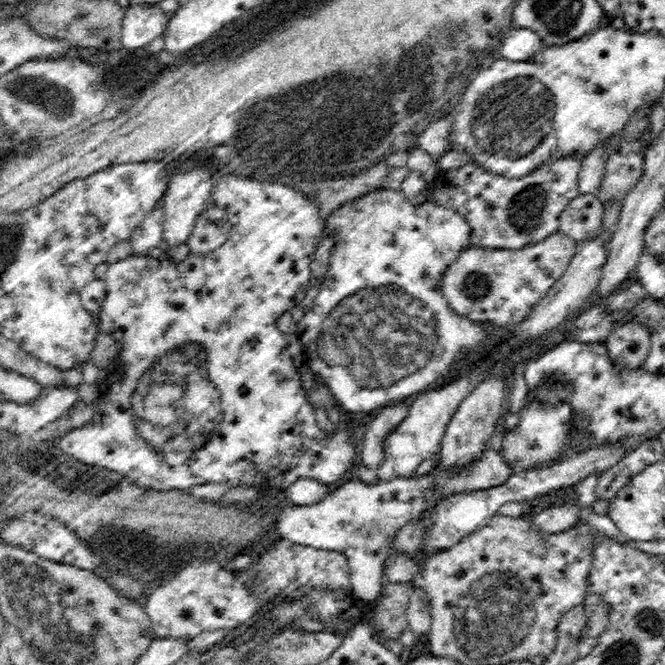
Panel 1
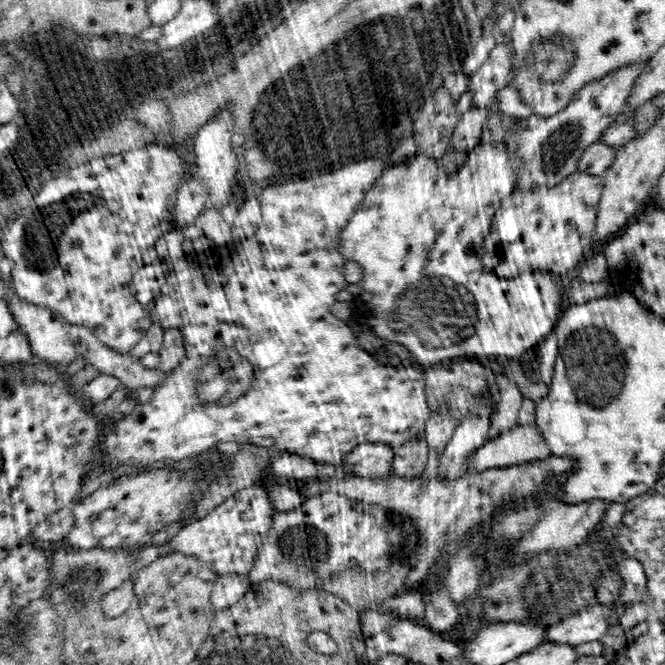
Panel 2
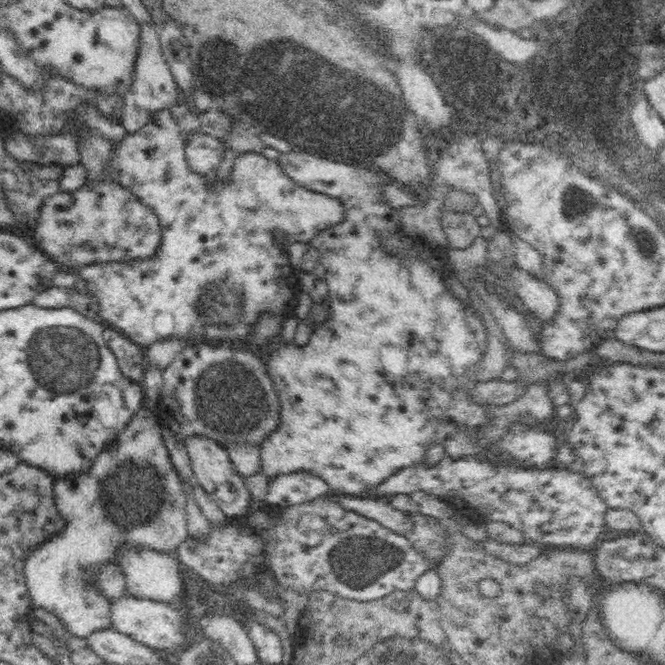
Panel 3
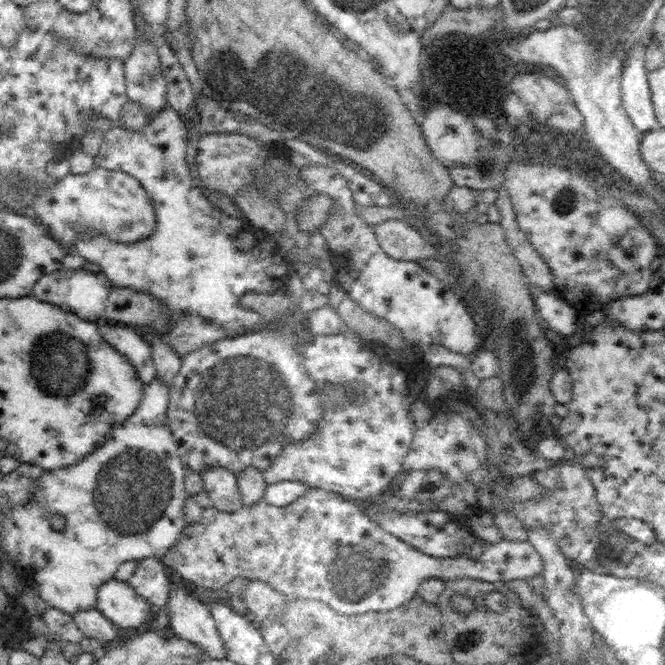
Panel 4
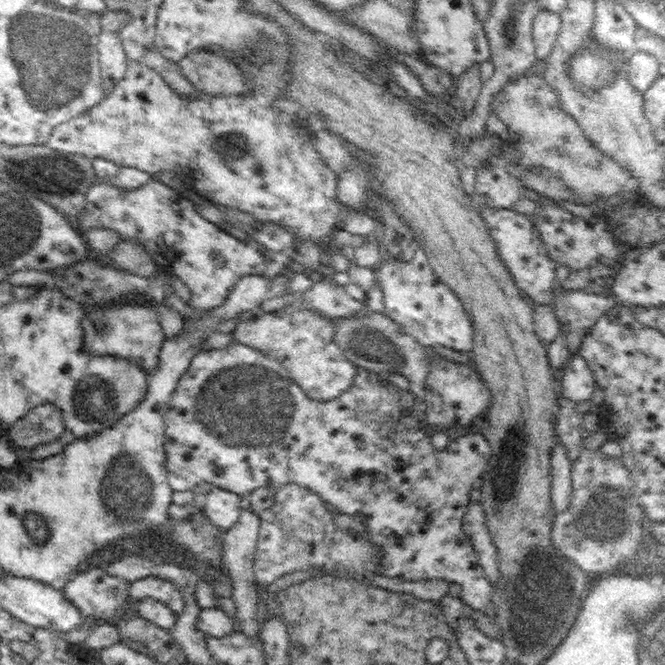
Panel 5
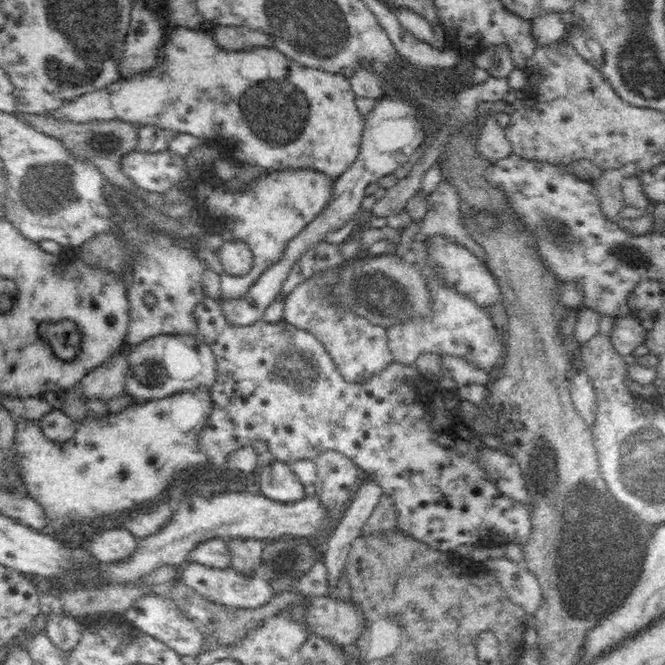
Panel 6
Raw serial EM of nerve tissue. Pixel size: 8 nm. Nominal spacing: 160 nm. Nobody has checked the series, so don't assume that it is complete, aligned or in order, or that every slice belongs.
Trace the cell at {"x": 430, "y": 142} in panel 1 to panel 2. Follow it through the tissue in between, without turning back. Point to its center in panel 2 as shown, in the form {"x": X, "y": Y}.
{"x": 496, "y": 71}

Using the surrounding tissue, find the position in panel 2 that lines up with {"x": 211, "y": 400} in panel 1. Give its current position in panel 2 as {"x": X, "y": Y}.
{"x": 255, "y": 374}

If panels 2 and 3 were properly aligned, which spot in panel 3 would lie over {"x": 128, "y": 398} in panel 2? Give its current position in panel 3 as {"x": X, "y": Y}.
{"x": 554, "y": 404}

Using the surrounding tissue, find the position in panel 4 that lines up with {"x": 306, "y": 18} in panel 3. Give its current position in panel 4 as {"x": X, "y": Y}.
{"x": 305, "y": 14}

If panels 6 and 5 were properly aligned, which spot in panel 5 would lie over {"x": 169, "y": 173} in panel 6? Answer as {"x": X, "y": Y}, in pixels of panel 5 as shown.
{"x": 129, "y": 204}

